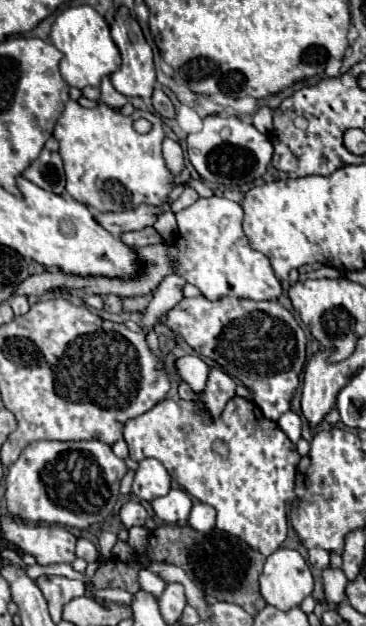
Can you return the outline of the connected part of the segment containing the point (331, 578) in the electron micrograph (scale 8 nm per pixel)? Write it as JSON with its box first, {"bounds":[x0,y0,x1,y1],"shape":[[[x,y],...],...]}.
{"bounds":[323,568,347,608],"shape":[[[325,568],[323,570],[323,580],[325,580],[325,600],[329,608],[339,608],[341,602],[347,600],[345,596],[345,586],[347,586],[347,578],[341,570],[331,570]]]}

